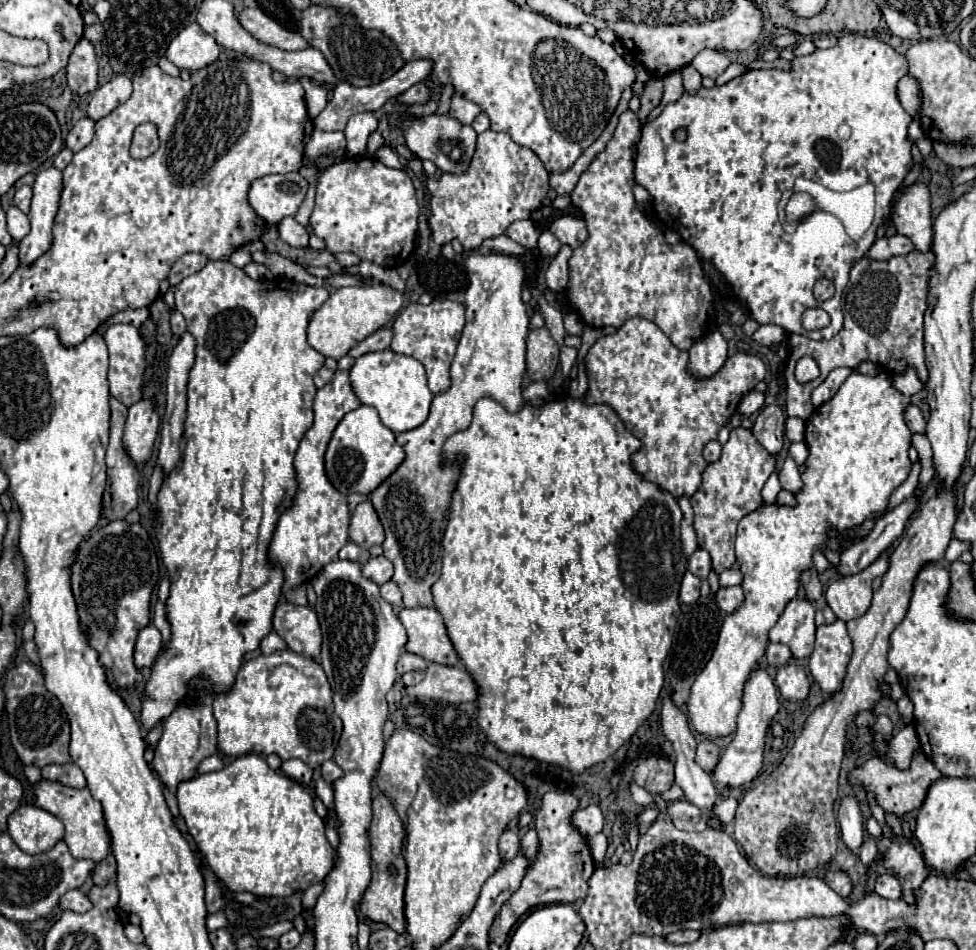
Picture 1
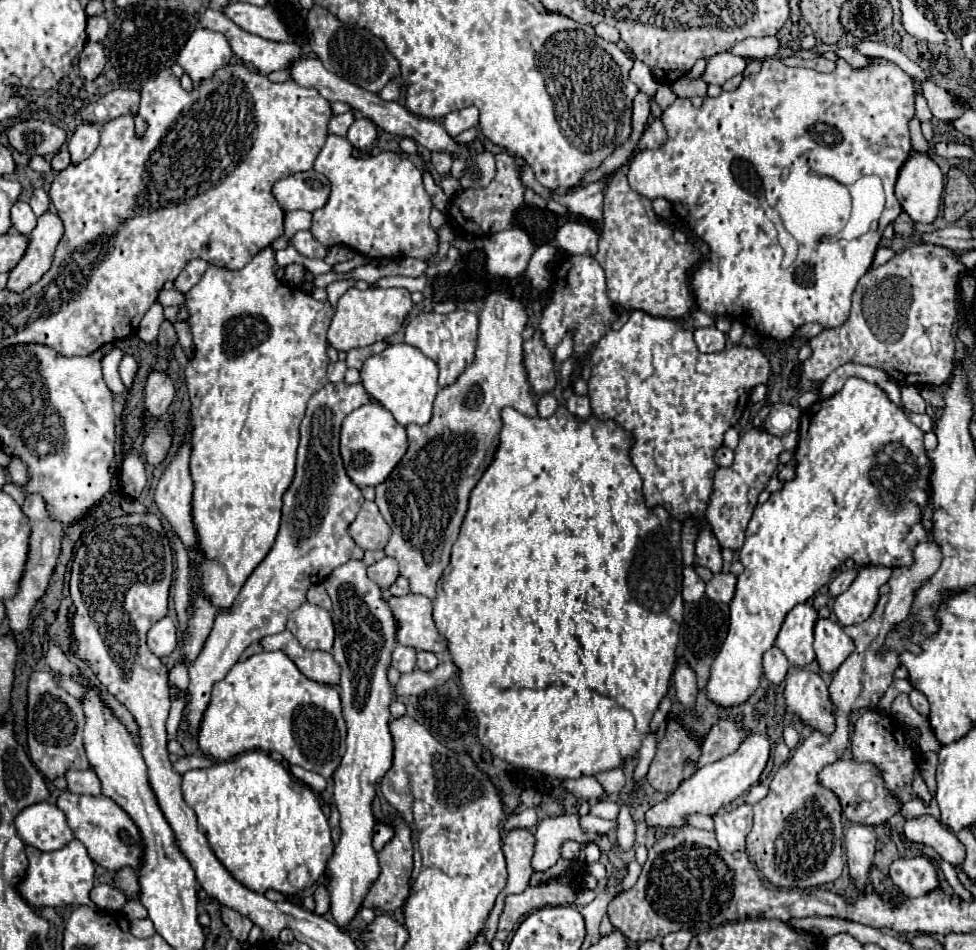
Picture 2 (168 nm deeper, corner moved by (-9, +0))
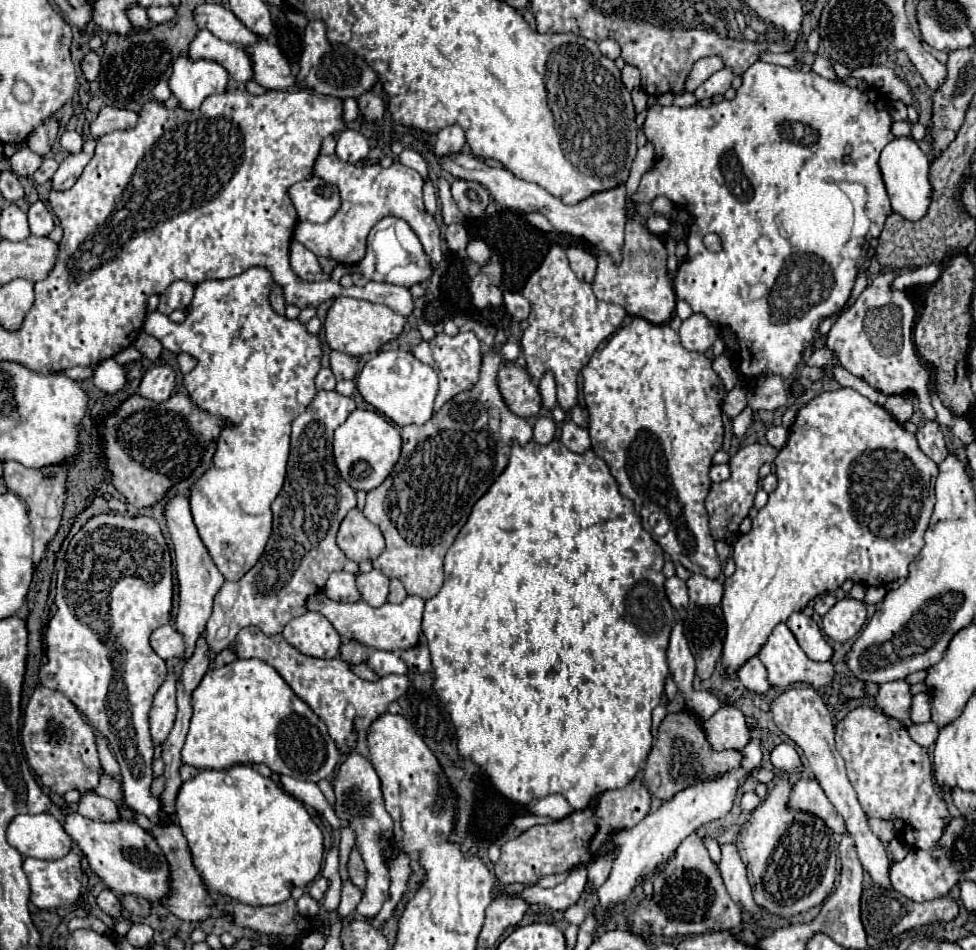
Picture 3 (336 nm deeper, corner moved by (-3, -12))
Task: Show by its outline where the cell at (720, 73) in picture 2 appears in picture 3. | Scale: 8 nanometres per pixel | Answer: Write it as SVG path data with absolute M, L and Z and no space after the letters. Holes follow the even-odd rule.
M722 68L722 70L718 70L716 74L712 74L704 84L700 84L700 86L696 88L694 96L696 96L698 100L704 100L704 98L712 98L712 96L716 96L716 94L724 94L724 92L730 88L732 78L734 78L732 70L730 70L730 68Z

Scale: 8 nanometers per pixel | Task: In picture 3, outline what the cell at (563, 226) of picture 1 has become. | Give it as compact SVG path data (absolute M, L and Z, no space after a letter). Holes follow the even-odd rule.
M568 246L566 248L566 256L568 256L568 262L570 262L570 268L574 270L574 274L580 280L586 280L586 282L592 282L594 280L596 258L590 252L586 252L580 246Z

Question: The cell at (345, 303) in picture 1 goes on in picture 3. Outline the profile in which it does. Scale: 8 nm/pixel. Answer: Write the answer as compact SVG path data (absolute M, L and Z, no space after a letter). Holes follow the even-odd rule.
M340 296L332 302L328 310L328 318L324 322L324 340L330 346L330 350L338 350L350 356L364 356L378 352L384 344L396 340L402 334L404 324L406 318L394 314L394 310L390 310L388 306Z

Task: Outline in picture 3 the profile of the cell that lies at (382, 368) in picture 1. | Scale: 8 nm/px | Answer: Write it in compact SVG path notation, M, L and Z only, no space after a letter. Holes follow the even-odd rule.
M382 350L364 364L356 378L356 388L362 398L378 412L390 418L396 426L424 426L434 414L434 398L438 392L438 376L424 362L404 350Z

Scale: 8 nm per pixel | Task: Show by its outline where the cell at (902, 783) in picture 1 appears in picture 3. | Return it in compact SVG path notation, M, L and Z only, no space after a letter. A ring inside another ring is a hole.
M804 778L794 784L792 796L790 796L790 806L812 812L818 818L822 818L832 832L846 834L846 822L842 822L842 816L834 810L832 802L826 798L824 790L820 788L820 784L814 778Z

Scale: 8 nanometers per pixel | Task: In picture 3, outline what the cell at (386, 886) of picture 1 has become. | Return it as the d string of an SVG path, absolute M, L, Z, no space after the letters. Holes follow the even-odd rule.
M358 846L352 848L346 868L348 868L352 884L356 884L360 888L360 892L362 892L362 886L366 886L366 866L362 862L362 854L358 854Z

